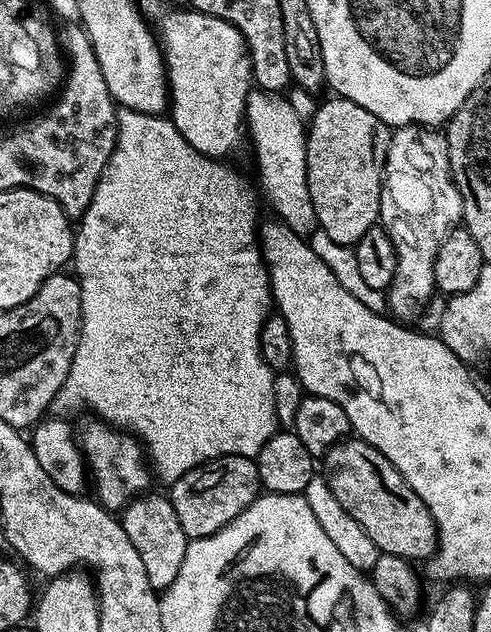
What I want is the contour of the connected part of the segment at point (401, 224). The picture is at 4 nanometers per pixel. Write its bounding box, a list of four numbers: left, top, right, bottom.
[379,125,464,311]

